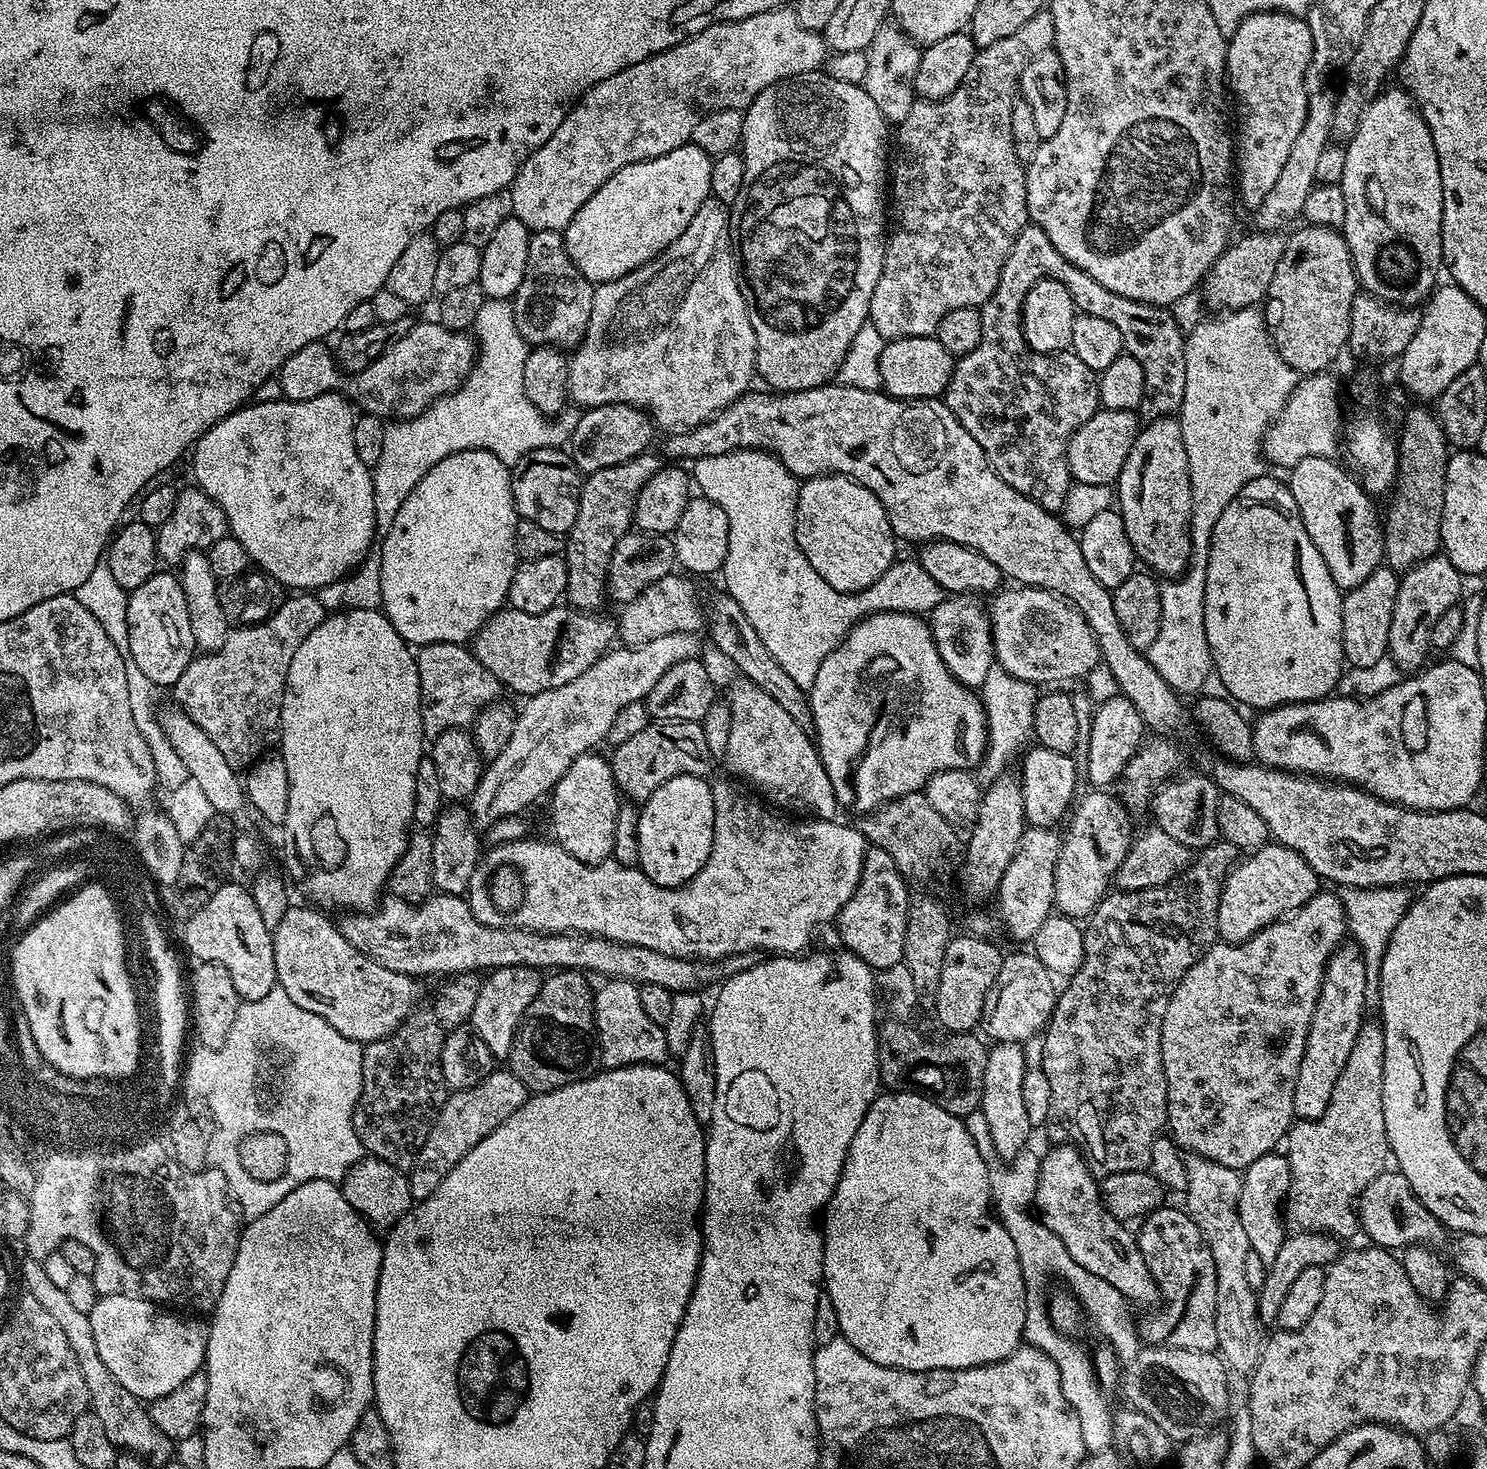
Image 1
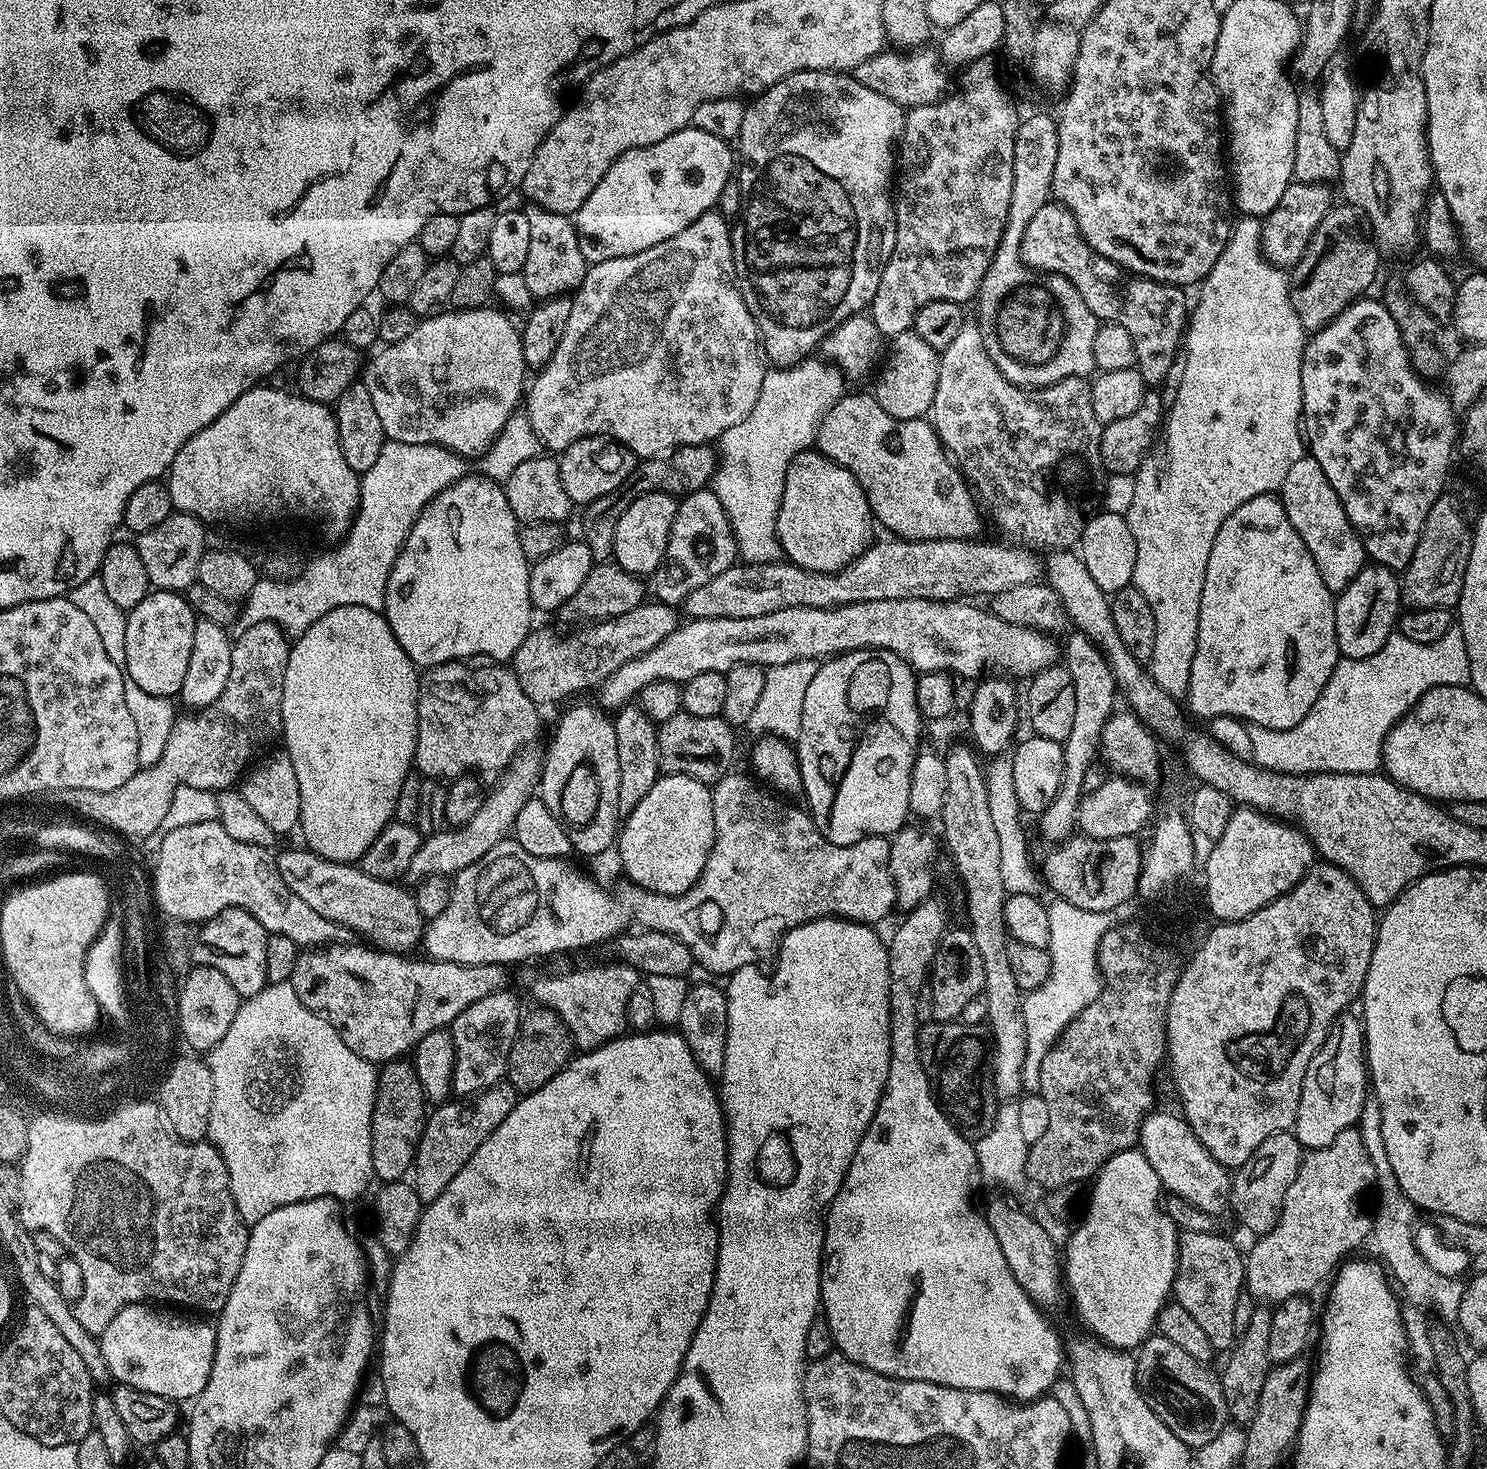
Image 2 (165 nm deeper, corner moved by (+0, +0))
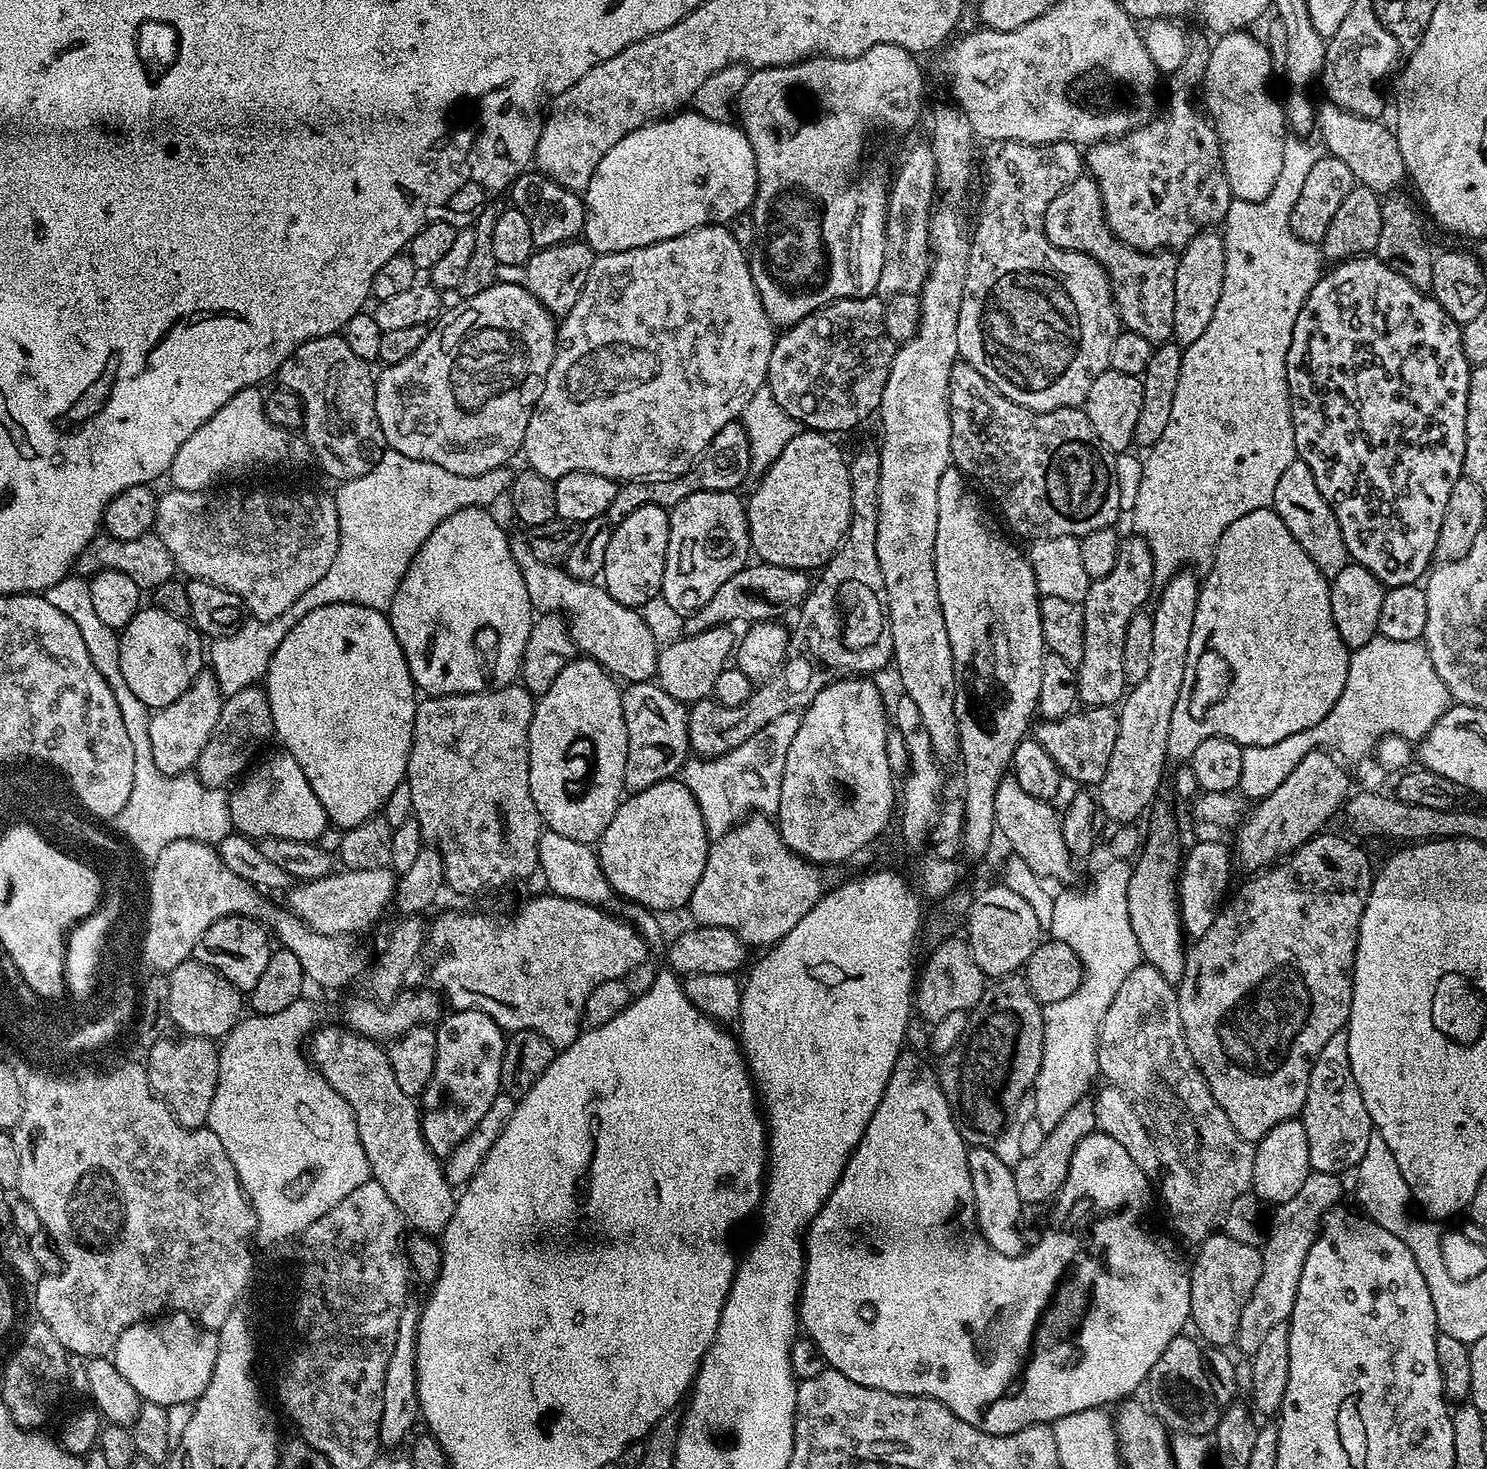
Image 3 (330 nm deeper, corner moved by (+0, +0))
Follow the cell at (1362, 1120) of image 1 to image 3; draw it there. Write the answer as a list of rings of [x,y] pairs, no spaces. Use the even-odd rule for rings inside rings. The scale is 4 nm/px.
[[[1309,1171],[1306,1182],[1300,1184],[1299,1190],[1292,1194],[1289,1200],[1283,1204],[1275,1205],[1273,1214],[1270,1216],[1270,1223],[1266,1228],[1264,1246],[1262,1249],[1262,1274],[1258,1278],[1258,1286],[1254,1286],[1254,1294],[1242,1306],[1242,1318],[1238,1318],[1238,1334],[1236,1335],[1235,1347],[1241,1348],[1241,1353],[1251,1354],[1262,1346],[1266,1339],[1266,1334],[1274,1330],[1274,1326],[1287,1324],[1292,1311],[1294,1310],[1294,1298],[1298,1294],[1298,1282],[1302,1278],[1302,1266],[1306,1266],[1306,1254],[1310,1254],[1310,1246],[1314,1246],[1316,1236],[1319,1234],[1326,1217],[1337,1207],[1340,1200],[1340,1180],[1339,1175],[1330,1172]]]

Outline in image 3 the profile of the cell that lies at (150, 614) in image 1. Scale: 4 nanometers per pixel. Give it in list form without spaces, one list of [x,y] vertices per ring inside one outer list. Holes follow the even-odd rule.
[[[141,607],[119,637],[122,678],[126,678],[126,686],[150,710],[173,704],[206,664],[206,648],[200,633],[188,620],[174,618],[166,610]]]

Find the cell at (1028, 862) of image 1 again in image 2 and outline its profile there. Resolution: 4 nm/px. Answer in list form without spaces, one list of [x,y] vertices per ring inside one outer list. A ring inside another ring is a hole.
[[[1073,631],[1071,635],[1064,646],[1062,644],[1062,656],[1070,670],[1070,678],[1074,678],[1074,723],[1070,738],[1063,742],[1062,786],[1058,786],[1054,802],[1050,802],[1050,806],[1046,806],[1046,810],[1038,816],[1040,832],[1049,842],[1063,841],[1077,831],[1080,803],[1086,795],[1086,770],[1090,770],[1090,766],[1097,763],[1103,727],[1117,707],[1116,696],[1118,700],[1116,679],[1100,645],[1095,644],[1085,632]]]

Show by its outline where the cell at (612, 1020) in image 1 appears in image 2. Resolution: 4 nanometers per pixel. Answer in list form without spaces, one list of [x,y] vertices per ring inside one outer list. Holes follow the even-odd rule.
[[[592,964],[589,968],[576,968],[573,972],[552,972],[549,976],[540,976],[532,984],[532,996],[541,1008],[548,1008],[560,1015],[560,1021],[567,1026],[572,1035],[572,1043],[577,1049],[591,1050],[602,1046],[607,1040],[614,1040],[625,1031],[626,1002],[634,990],[641,987],[642,976],[628,964]]]

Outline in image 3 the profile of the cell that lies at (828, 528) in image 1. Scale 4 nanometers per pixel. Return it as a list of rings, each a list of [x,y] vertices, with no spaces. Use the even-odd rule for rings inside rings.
[[[800,430],[794,438],[790,438],[790,442],[786,442],[786,446],[782,450],[782,454],[778,454],[778,458],[774,458],[774,462],[770,465],[764,473],[759,477],[760,485],[752,492],[752,497],[747,497],[746,511],[748,514],[748,536],[752,539],[751,551],[756,552],[761,561],[766,564],[773,564],[774,566],[786,566],[787,568],[799,568],[801,570],[815,570],[823,569],[824,565],[838,550],[838,546],[842,542],[842,538],[846,534],[846,530],[850,526],[850,478],[852,473],[850,471],[849,461],[844,461],[844,456],[840,453],[840,448],[835,444],[831,435],[816,432],[811,430]]]

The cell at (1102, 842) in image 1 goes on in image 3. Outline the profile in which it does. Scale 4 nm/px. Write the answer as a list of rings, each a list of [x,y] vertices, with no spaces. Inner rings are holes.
[[[1181,570],[1169,578],[1159,589],[1160,601],[1150,615],[1154,622],[1154,647],[1150,657],[1150,671],[1142,682],[1138,682],[1125,695],[1118,708],[1117,738],[1114,741],[1113,753],[1109,756],[1105,777],[1098,785],[1098,808],[1117,825],[1131,825],[1139,821],[1140,815],[1147,813],[1157,799],[1156,791],[1164,780],[1164,764],[1169,763],[1166,738],[1170,738],[1170,714],[1174,714],[1174,702],[1182,690],[1182,678],[1186,674],[1186,654],[1190,650],[1190,630],[1194,626],[1194,610],[1198,602],[1200,584],[1188,570]]]

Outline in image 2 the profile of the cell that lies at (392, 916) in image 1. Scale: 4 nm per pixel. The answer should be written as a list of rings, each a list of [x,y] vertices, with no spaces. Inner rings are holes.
[[[299,847],[286,849],[281,856],[275,857],[275,862],[278,874],[282,874],[282,882],[286,882],[286,886],[290,886],[290,890],[294,890],[294,894],[298,894],[302,902],[306,902],[306,906],[311,906],[317,914],[322,914],[322,918],[341,924],[349,933],[356,935],[357,932],[358,935],[368,939],[365,941],[395,954],[407,953],[407,948],[412,948],[415,944],[417,947],[421,943],[426,921],[418,910],[415,895],[411,891],[406,892],[398,888],[400,886],[391,880],[374,878],[356,864],[330,862],[318,854],[309,852],[307,847]]]

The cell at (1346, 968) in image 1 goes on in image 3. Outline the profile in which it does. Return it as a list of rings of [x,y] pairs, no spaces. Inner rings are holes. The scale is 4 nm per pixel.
[[[1347,1031],[1334,1034],[1312,1063],[1302,1119],[1310,1146],[1308,1166],[1311,1171],[1344,1174],[1347,1168],[1348,1171],[1355,1169],[1356,1164],[1362,1162],[1362,1154],[1366,1154],[1366,1145],[1374,1129],[1366,1102],[1362,1102],[1362,1090],[1358,1090],[1358,1082],[1354,1082],[1354,1070],[1350,1070]]]

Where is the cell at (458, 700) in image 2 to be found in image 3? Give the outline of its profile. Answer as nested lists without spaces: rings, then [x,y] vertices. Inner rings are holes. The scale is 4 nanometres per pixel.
[[[513,682],[506,688],[494,688],[486,692],[456,692],[452,696],[428,696],[416,705],[416,717],[412,723],[412,749],[408,755],[407,781],[410,786],[412,814],[418,822],[422,838],[431,847],[437,848],[444,863],[444,883],[464,896],[476,896],[479,892],[492,892],[504,888],[515,880],[524,880],[537,871],[539,862],[539,838],[542,821],[536,812],[534,798],[530,794],[528,773],[528,731],[532,721],[534,697],[527,688]]]

